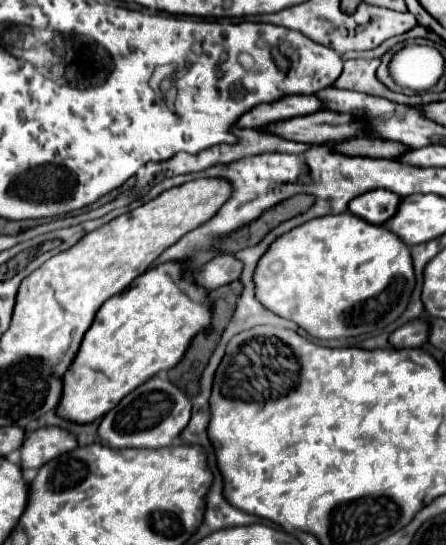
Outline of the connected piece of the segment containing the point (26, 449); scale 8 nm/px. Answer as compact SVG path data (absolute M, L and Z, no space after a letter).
M43 427L25 437L21 445L21 469L39 469L43 463L71 451L77 447L77 441L71 433L59 427Z

